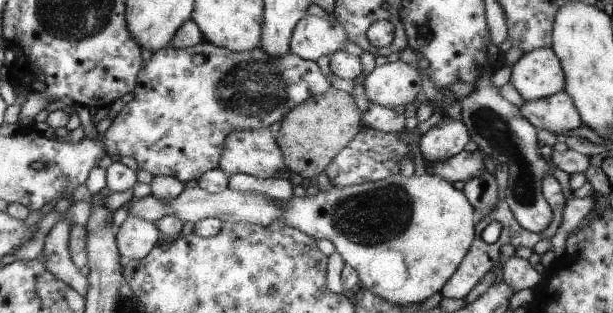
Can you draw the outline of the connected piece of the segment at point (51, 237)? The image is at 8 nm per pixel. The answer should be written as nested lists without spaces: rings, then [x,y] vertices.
[[[64,214],[46,235],[43,250],[37,259],[44,262],[55,277],[84,295],[88,290],[88,277],[81,274],[80,268],[71,259],[68,246],[71,226],[71,219]]]

